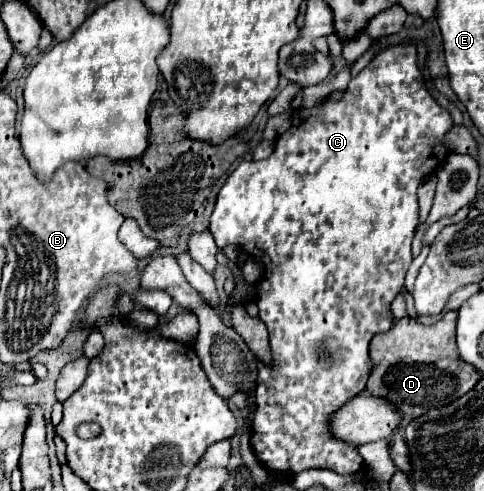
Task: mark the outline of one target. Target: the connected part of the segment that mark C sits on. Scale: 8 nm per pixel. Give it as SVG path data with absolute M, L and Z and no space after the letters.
M413 44L403 46L391 46L383 52L379 52L367 68L363 68L357 76L351 78L347 90L343 92L341 100L325 98L319 106L313 108L299 108L291 116L291 126L285 130L275 144L275 150L269 158L261 162L241 162L237 170L227 178L223 188L219 190L215 210L209 220L209 232L215 238L215 244L219 250L225 246L237 246L245 254L259 260L265 268L265 282L259 282L257 286L257 306L259 306L259 318L265 322L269 330L271 340L271 352L275 366L265 368L259 362L259 376L257 376L257 394L255 404L257 412L253 418L253 434L251 434L251 446L257 454L257 458L271 470L279 470L285 474L297 474L307 468L329 468L339 474L353 474L363 472L363 458L357 452L357 446L343 444L335 440L329 430L329 416L343 406L349 398L359 394L365 388L367 376L371 372L371 360L369 360L369 340L377 332L385 332L393 324L393 314L389 310L389 304L399 294L405 272L413 260L411 254L411 242L419 224L419 202L417 202L417 188L419 184L439 166L439 162L447 156L449 146L445 144L445 134L451 130L453 120L449 112L445 112L433 96L425 88L425 80L421 76L421 70L417 66L417 48Z

